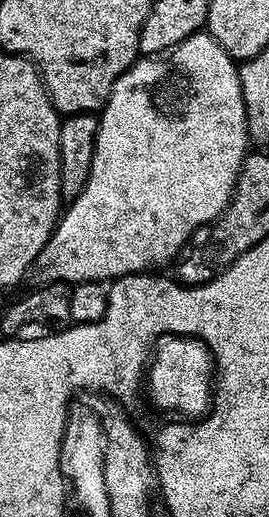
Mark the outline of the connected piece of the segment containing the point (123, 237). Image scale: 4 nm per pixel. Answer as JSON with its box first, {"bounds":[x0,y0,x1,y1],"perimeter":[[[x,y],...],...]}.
{"bounds":[35,30,251,286],"perimeter":[[[202,30],[195,33],[194,36],[183,41],[178,48],[172,49],[171,54],[164,58],[138,59],[115,81],[109,100],[104,108],[100,109],[91,174],[87,178],[85,189],[64,209],[63,215],[58,219],[57,227],[53,229],[53,236],[37,256],[35,276],[37,272],[38,281],[41,284],[68,284],[70,286],[92,280],[115,282],[121,276],[141,274],[146,270],[161,270],[168,260],[176,261],[182,255],[181,247],[192,238],[193,232],[199,231],[201,227],[204,229],[212,225],[229,205],[229,201],[233,199],[237,179],[250,148],[251,137],[247,126],[247,110],[243,106],[238,61],[230,58],[227,50],[223,50],[223,46],[219,46],[219,42],[215,42],[215,38],[209,35],[208,31]]]}

